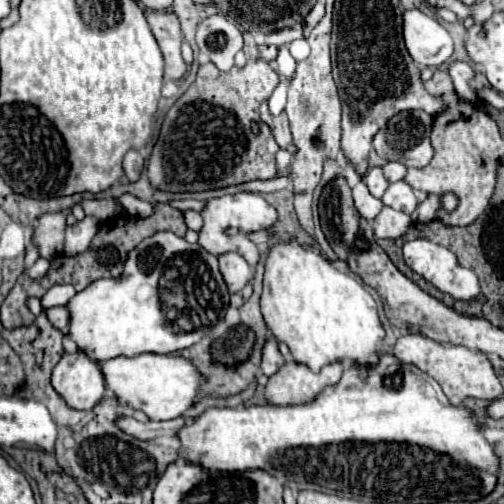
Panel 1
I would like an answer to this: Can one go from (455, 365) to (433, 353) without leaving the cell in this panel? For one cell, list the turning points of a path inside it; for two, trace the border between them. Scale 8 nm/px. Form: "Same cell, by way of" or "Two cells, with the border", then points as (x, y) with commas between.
Same cell, by way of (444, 358)

